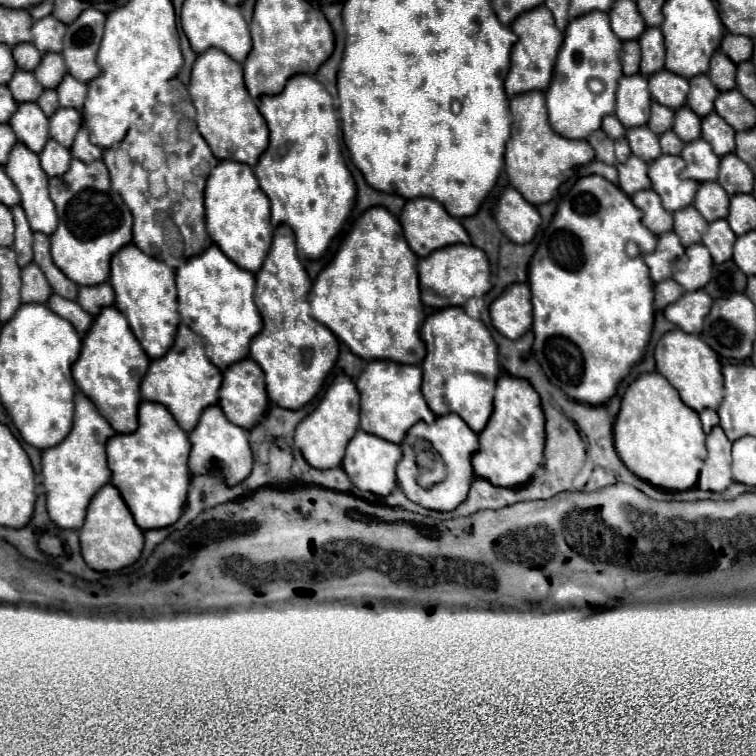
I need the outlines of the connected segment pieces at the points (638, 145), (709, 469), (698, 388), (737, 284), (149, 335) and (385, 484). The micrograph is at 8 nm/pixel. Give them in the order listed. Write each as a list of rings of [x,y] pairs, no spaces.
[[[641,126],[641,128],[629,128],[625,138],[629,140],[629,146],[631,146],[631,152],[645,160],[645,162],[651,162],[655,160],[659,154],[661,154],[661,146],[659,146],[659,136],[655,132],[651,132],[647,126]]]
[[[717,426],[707,436],[707,460],[699,474],[699,488],[721,492],[733,482],[731,474],[731,440]]]
[[[671,330],[661,336],[661,340],[655,346],[655,360],[657,360],[657,372],[663,374],[671,386],[679,392],[681,400],[701,412],[705,408],[717,408],[723,396],[723,376],[721,376],[721,364],[717,354],[699,338],[687,332]]]
[[[729,260],[729,262],[715,266],[713,280],[705,286],[705,290],[713,298],[721,298],[721,296],[729,296],[733,292],[743,292],[745,280],[747,280],[747,276]]]
[[[127,244],[121,248],[111,260],[111,276],[109,284],[115,290],[115,306],[127,316],[129,326],[147,352],[149,358],[161,358],[173,344],[177,326],[181,320],[179,314],[179,294],[177,294],[177,274],[175,270],[183,264],[163,262],[157,256],[145,256],[135,244]]]
[[[357,430],[355,436],[347,444],[341,468],[347,472],[349,480],[359,490],[367,490],[367,492],[373,492],[377,496],[387,496],[387,494],[391,494],[393,488],[397,488],[395,466],[399,460],[401,460],[399,444],[393,444],[393,442],[387,442],[379,436],[375,436],[375,434],[367,434],[363,430]]]

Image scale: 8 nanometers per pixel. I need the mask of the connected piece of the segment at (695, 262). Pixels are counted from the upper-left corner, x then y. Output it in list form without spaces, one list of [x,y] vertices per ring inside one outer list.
[[[693,244],[685,250],[681,258],[675,260],[673,280],[677,280],[685,290],[701,290],[711,280],[713,258],[703,244]]]

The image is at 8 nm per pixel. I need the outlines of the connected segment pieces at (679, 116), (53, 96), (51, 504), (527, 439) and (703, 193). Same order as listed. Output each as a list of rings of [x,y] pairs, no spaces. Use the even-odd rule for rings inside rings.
[[[681,106],[679,110],[675,110],[673,132],[677,132],[683,142],[697,140],[701,136],[701,118],[689,106]]]
[[[43,90],[43,94],[37,100],[39,108],[45,112],[45,116],[51,116],[57,108],[59,108],[59,100],[57,100],[57,92],[55,90]]]
[[[75,392],[75,418],[73,418],[73,428],[69,436],[49,448],[43,450],[43,486],[47,492],[47,512],[49,518],[59,526],[59,528],[71,528],[77,530],[85,522],[85,508],[93,494],[103,488],[111,472],[107,468],[107,458],[105,458],[105,442],[113,436],[113,428],[109,422],[97,412],[93,402],[83,394]]]
[[[503,374],[497,380],[493,414],[479,434],[479,450],[473,454],[475,476],[489,480],[493,486],[519,486],[531,480],[543,460],[545,448],[545,414],[537,390],[525,378]]]
[[[717,182],[699,184],[699,190],[697,190],[693,206],[699,210],[699,214],[707,222],[713,222],[713,220],[719,220],[719,218],[727,216],[729,196]]]

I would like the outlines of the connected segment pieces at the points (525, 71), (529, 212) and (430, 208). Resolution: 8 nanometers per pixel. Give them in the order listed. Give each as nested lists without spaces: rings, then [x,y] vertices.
[[[537,6],[529,12],[523,12],[515,18],[511,24],[511,30],[517,34],[517,44],[511,50],[511,70],[505,78],[505,92],[507,96],[515,96],[529,90],[541,90],[545,92],[549,88],[549,80],[553,74],[553,64],[557,58],[557,52],[561,48],[563,32],[553,24],[553,14],[545,6]]]
[[[507,188],[497,204],[497,226],[515,244],[527,244],[533,240],[541,216],[533,204],[529,204],[515,188]]]
[[[413,198],[413,200],[407,200],[399,220],[401,220],[403,234],[405,234],[407,242],[409,242],[409,246],[421,258],[429,256],[429,252],[433,252],[437,248],[443,248],[443,246],[449,246],[449,244],[471,244],[469,242],[469,234],[461,226],[461,222],[457,218],[449,216],[447,210],[443,208],[443,204],[433,200],[433,198]]]

